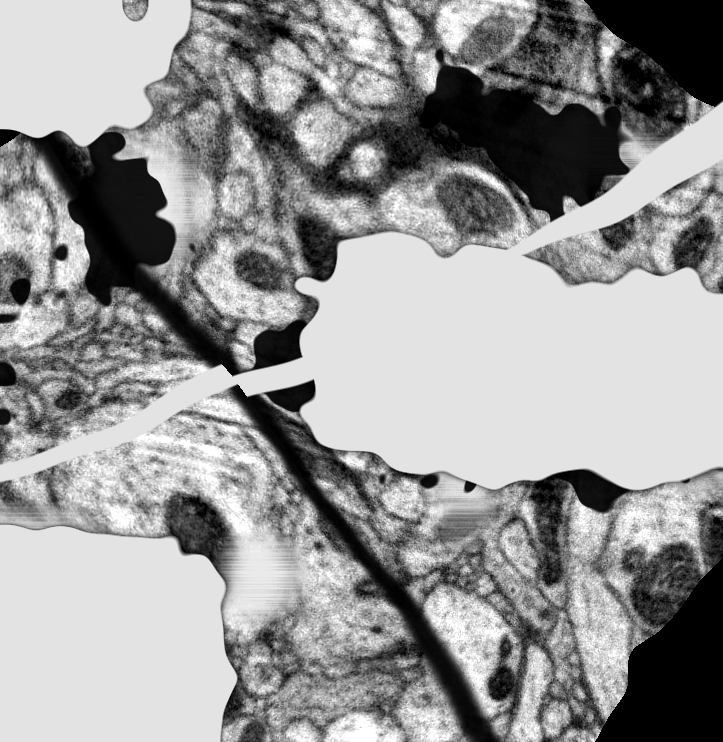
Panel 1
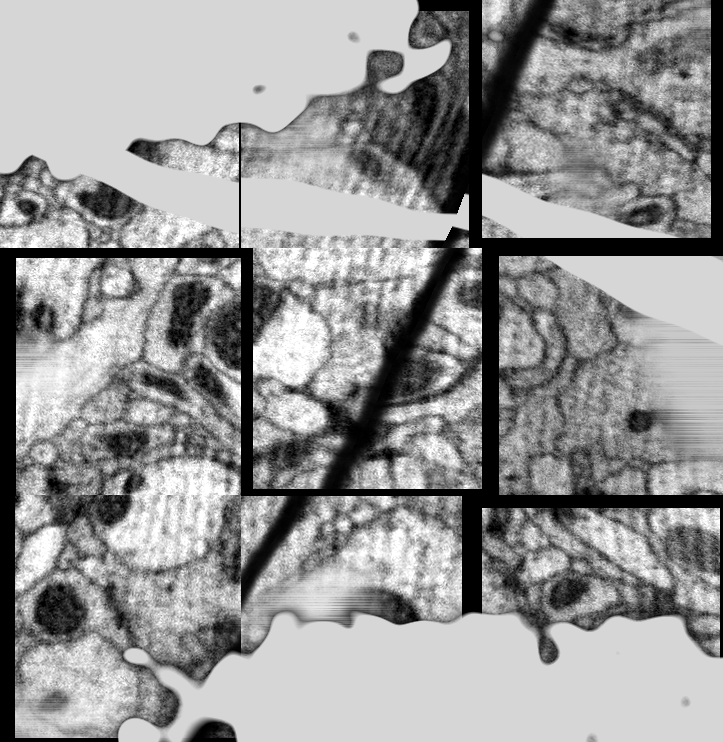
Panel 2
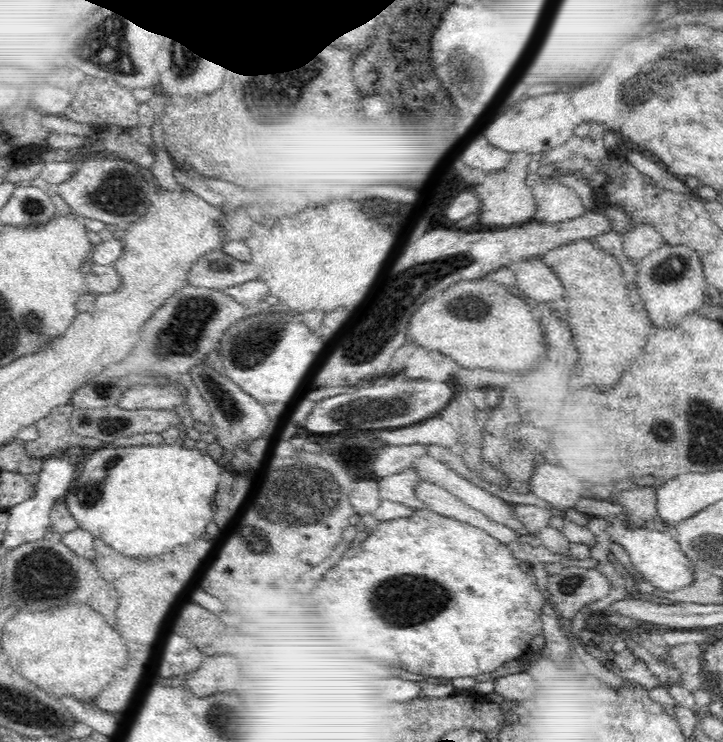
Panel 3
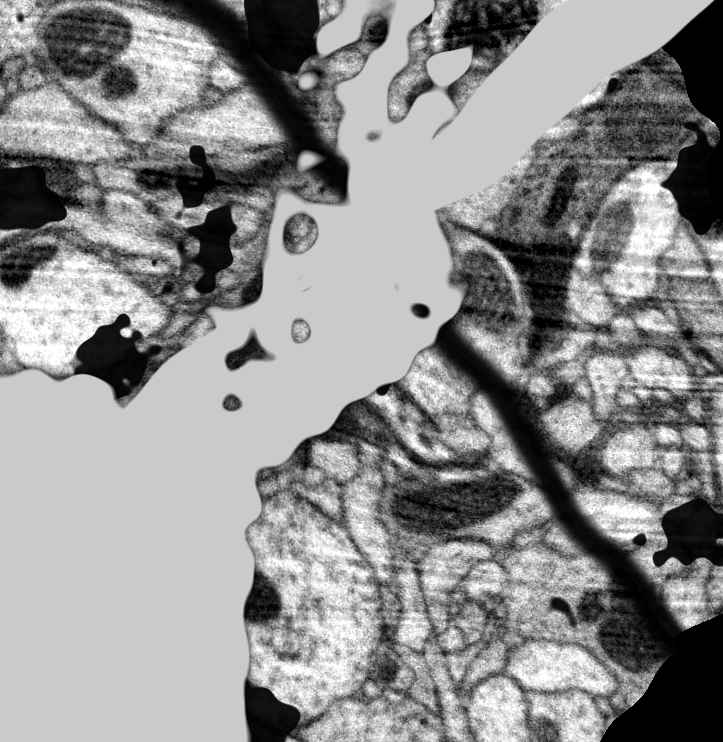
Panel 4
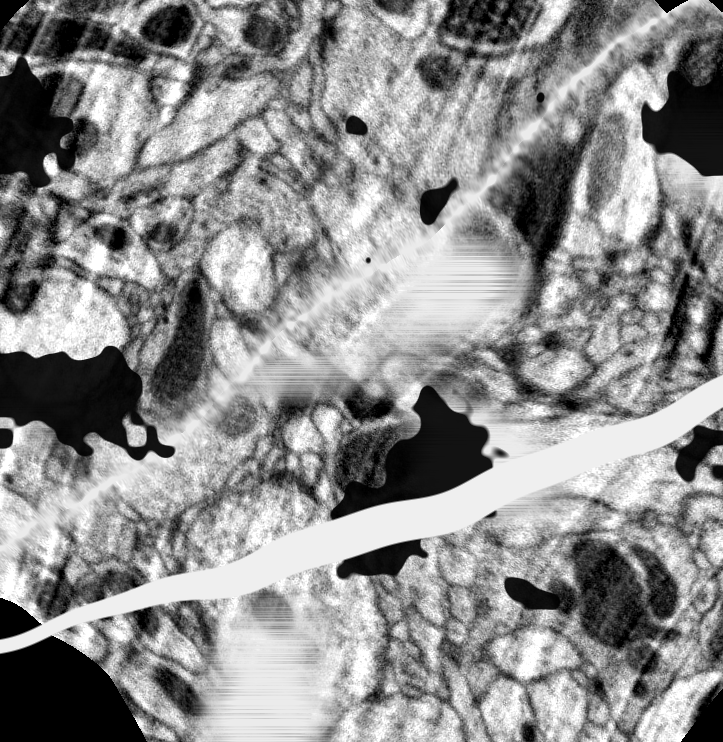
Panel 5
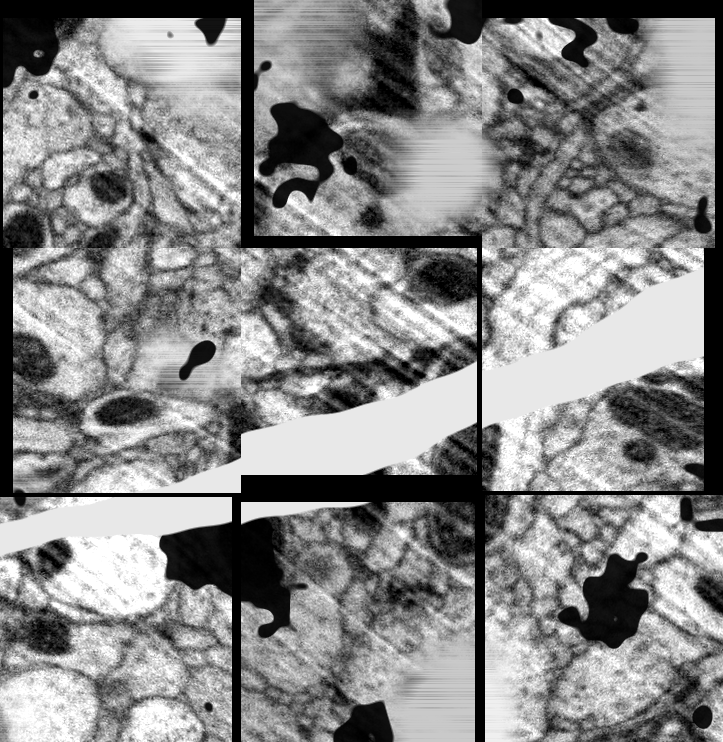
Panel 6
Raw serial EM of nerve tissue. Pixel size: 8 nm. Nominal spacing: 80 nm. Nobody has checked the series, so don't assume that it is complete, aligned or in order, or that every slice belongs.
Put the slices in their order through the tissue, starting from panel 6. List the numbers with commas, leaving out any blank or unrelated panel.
6, 5, 4, 1, 3, 2

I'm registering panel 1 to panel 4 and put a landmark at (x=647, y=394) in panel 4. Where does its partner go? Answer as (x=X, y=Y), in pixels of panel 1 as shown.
(x=329, y=55)

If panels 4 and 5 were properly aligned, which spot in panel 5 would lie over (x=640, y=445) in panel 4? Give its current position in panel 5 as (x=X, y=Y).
(x=649, y=373)

